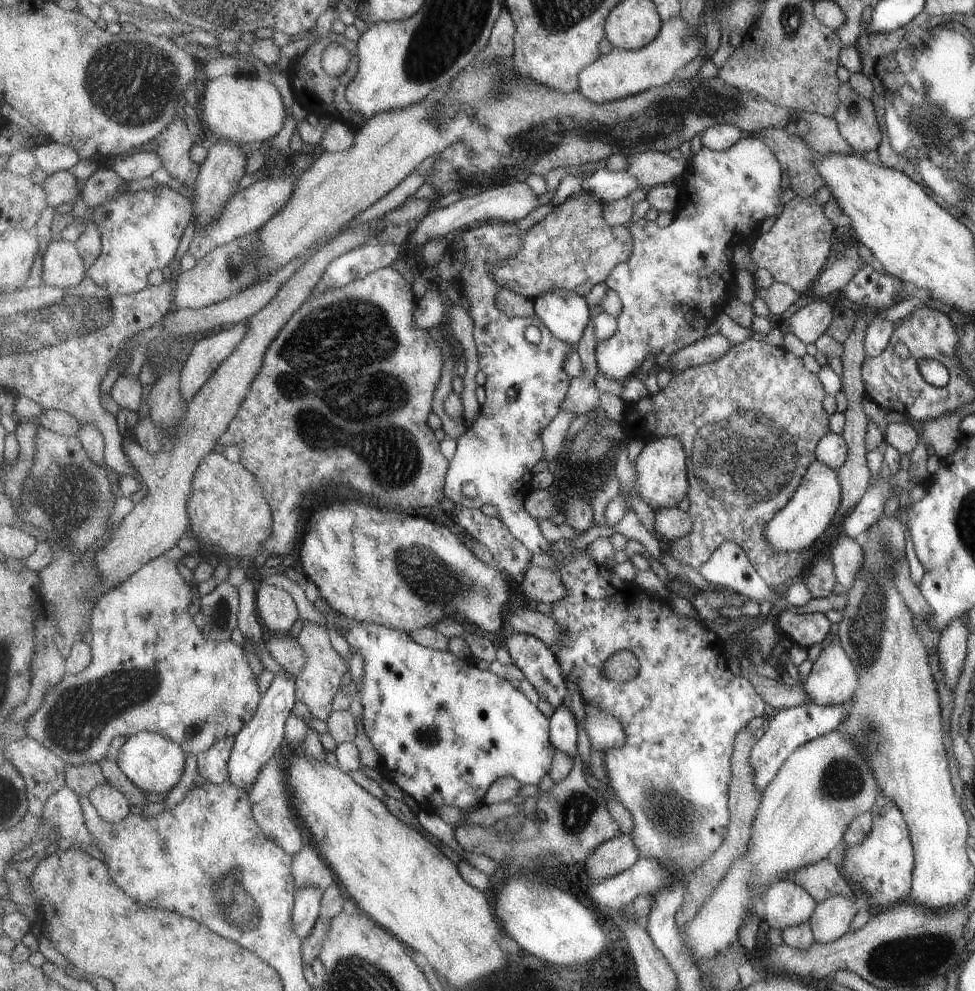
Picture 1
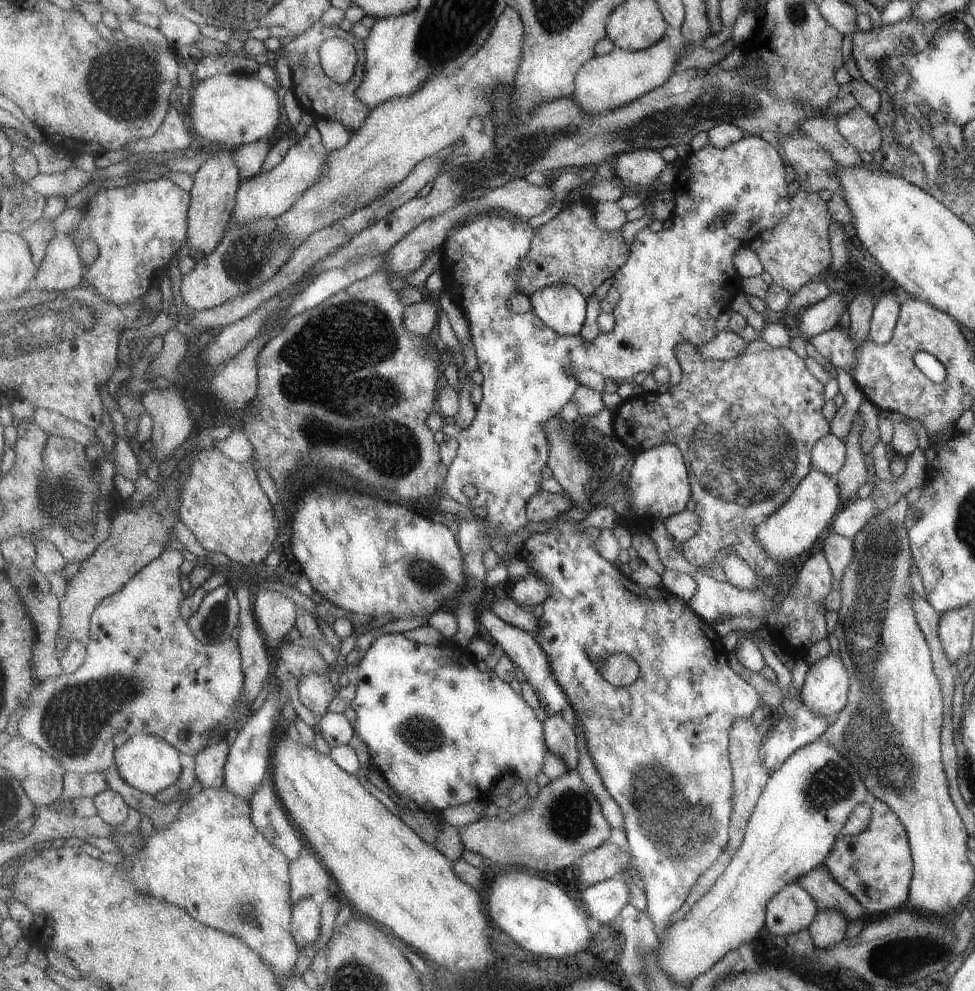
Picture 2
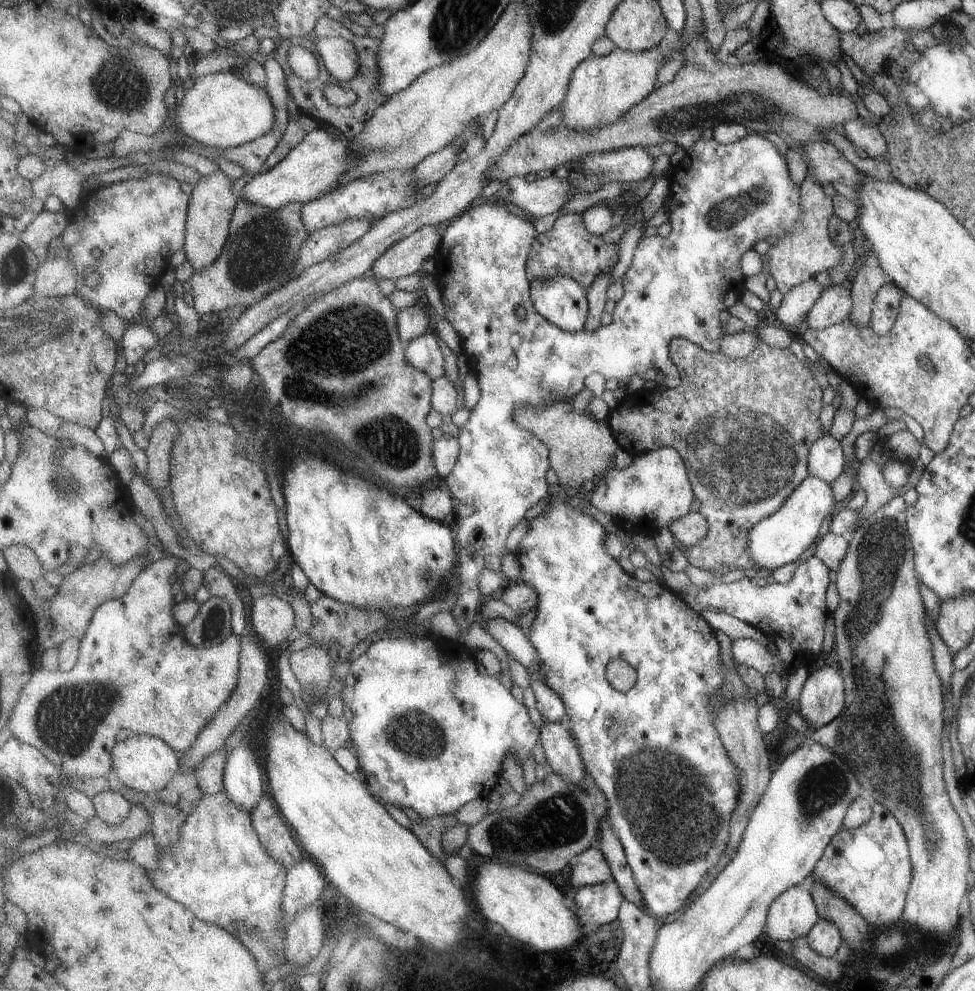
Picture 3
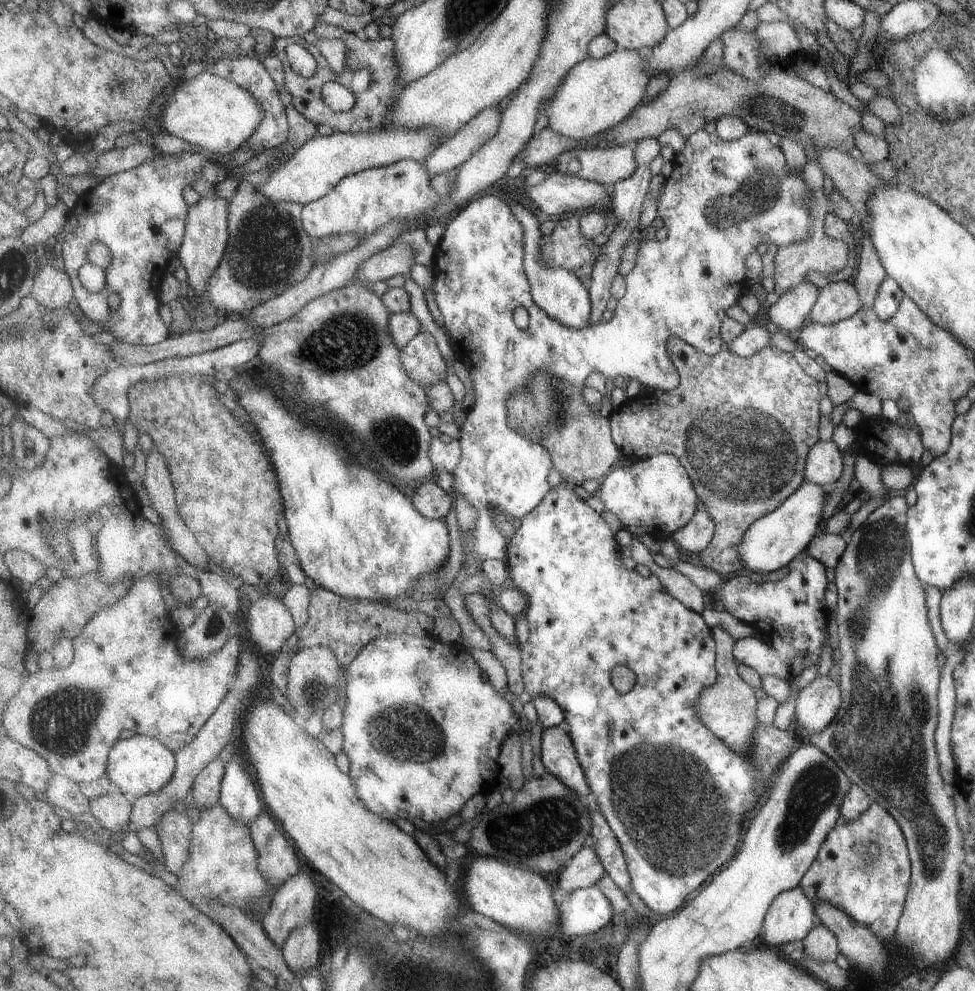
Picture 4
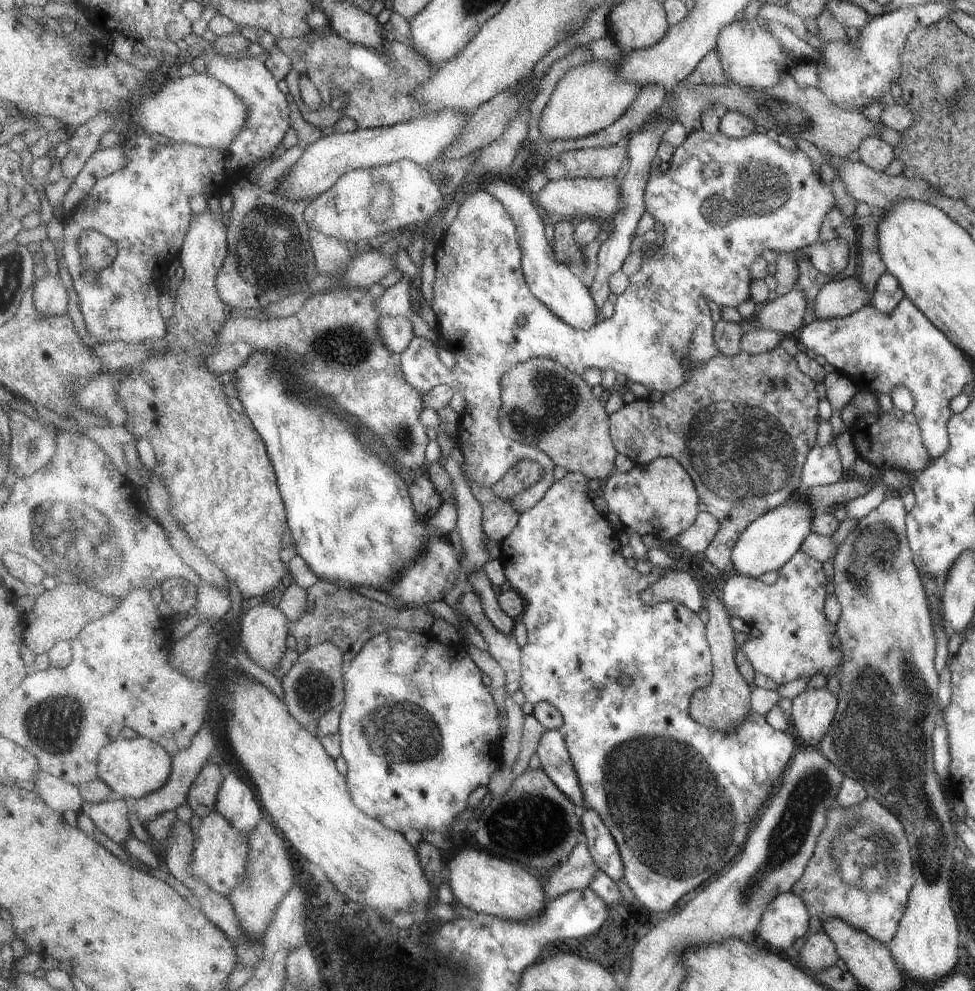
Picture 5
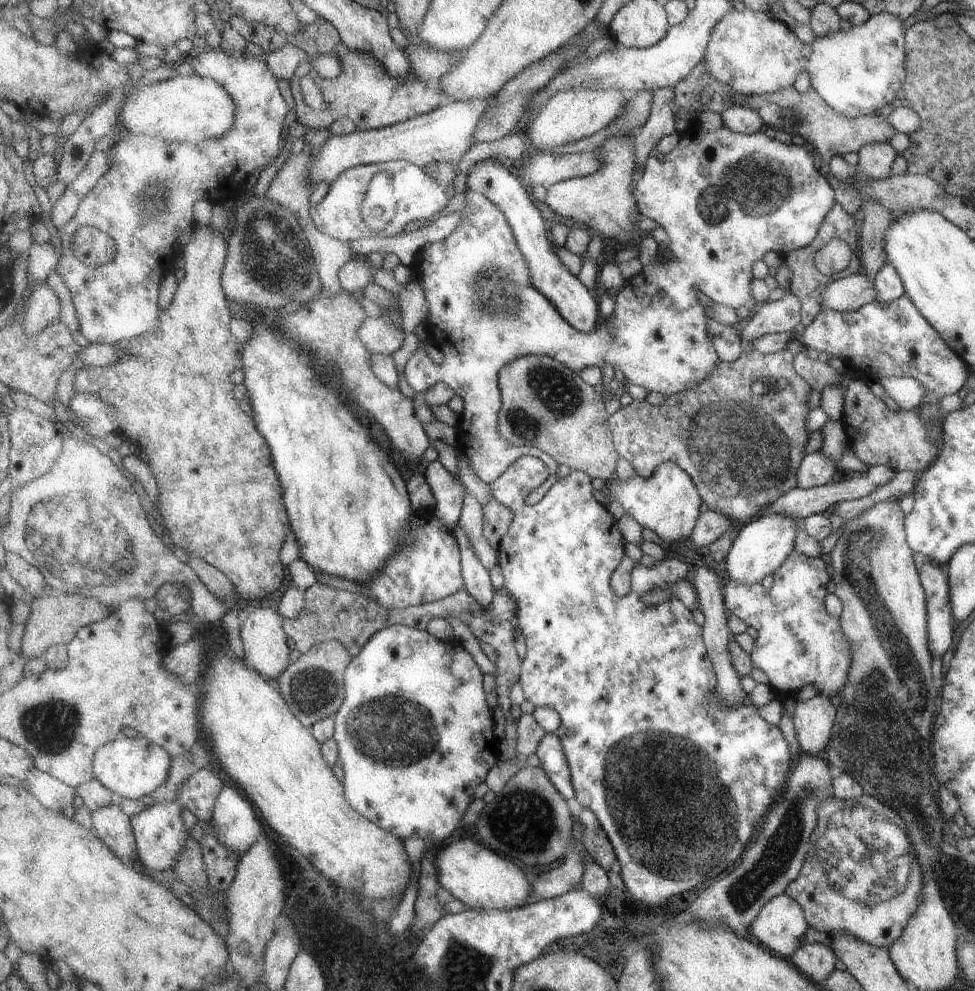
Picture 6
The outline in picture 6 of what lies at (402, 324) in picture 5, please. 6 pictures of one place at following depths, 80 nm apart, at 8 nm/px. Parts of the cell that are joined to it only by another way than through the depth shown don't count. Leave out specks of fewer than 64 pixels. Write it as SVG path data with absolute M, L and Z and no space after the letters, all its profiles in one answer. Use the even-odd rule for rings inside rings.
M389 316L379 318L367 318L361 326L359 338L365 342L365 346L375 354L391 355L403 346L405 332L398 320Z

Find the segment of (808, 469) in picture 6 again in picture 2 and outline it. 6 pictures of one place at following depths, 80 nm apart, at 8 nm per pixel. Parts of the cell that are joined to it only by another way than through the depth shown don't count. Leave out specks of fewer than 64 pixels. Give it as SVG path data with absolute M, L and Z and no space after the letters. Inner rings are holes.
M827 434L816 442L811 452L811 468L817 468L823 474L835 477L843 467L845 448L841 440L833 434Z

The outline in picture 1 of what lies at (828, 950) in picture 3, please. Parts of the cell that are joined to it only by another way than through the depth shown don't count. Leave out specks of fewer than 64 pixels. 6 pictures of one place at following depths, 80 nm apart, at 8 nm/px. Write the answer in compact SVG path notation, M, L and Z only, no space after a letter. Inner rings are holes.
M839 894L829 896L815 904L812 917L808 919L814 942L832 942L844 937L853 917L858 912L855 902Z

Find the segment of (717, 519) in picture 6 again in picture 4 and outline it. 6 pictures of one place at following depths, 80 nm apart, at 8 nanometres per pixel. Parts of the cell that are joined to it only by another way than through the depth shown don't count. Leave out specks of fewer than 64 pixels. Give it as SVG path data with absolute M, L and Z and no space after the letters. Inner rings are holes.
M697 511L692 521L687 526L677 530L672 537L682 549L699 554L711 544L715 531L716 522L709 511Z

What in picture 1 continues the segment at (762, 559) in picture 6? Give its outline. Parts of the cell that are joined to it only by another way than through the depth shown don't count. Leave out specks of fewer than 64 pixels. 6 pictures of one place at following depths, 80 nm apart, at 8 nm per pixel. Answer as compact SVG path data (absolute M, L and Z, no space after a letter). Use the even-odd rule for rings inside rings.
M814 460L805 473L805 482L801 482L801 490L793 494L793 502L789 502L785 510L780 510L768 522L764 536L773 550L806 550L827 529L840 507L840 501L840 478L837 472L831 466Z

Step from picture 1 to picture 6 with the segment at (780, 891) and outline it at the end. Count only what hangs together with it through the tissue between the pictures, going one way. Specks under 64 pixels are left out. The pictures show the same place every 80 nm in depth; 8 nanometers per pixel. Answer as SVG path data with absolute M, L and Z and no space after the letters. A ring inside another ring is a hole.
M784 893L771 898L749 926L762 946L787 957L799 948L807 928L803 908Z

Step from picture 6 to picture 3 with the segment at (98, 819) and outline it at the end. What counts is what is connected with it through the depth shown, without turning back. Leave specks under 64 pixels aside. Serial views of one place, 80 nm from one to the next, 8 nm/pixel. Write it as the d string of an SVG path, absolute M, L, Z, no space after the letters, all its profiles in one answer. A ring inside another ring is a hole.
M110 789L95 797L92 802L97 815L107 824L117 827L129 817L131 802L119 791Z

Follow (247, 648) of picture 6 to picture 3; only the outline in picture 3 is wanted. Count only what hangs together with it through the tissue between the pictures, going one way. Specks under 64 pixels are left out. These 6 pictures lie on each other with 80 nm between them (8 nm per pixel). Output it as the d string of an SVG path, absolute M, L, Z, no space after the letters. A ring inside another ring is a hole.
M261 596L252 606L252 624L258 638L269 646L281 646L296 628L296 611L288 599Z

